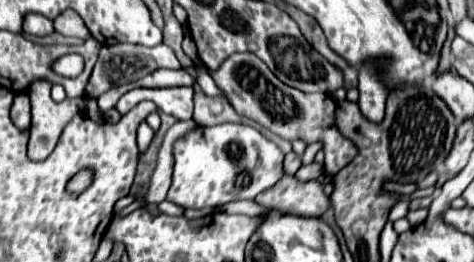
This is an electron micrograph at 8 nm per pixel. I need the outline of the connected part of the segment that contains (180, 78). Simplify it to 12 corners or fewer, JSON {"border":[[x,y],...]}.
{"border":[[156,69],[134,87],[184,87],[192,77],[184,71]]}

